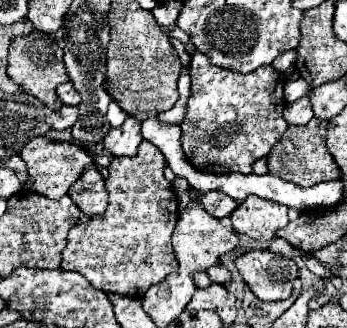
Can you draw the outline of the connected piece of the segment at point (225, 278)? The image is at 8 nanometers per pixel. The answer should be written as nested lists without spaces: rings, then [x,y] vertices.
[[[214,265],[214,267],[208,267],[208,277],[214,281],[214,283],[220,283],[220,285],[226,285],[226,283],[230,283],[230,279],[232,279],[232,275],[230,275],[230,271],[226,269],[226,267],[222,267],[222,265]]]

